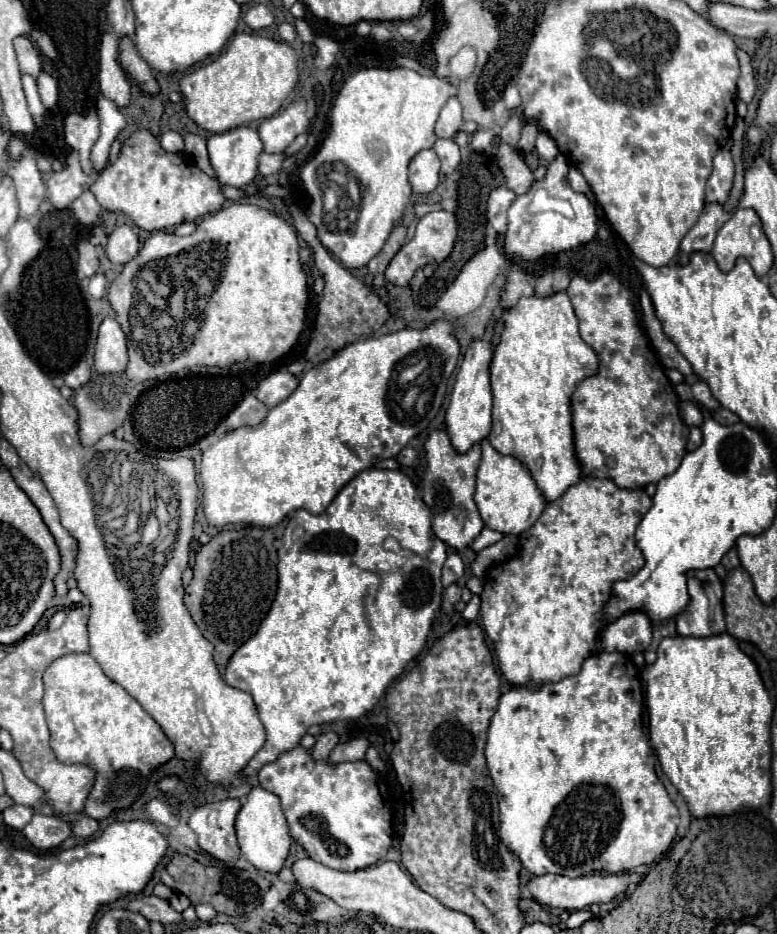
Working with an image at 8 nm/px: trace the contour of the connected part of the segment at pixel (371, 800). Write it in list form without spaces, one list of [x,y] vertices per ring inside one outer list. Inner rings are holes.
[[[295,747],[265,765],[257,779],[263,789],[281,799],[289,833],[311,859],[337,871],[357,871],[385,859],[393,843],[387,789],[367,761],[329,765],[327,761],[311,761],[303,747]],[[303,819],[321,821],[321,829],[307,829]],[[321,833],[327,835],[327,843]]]

